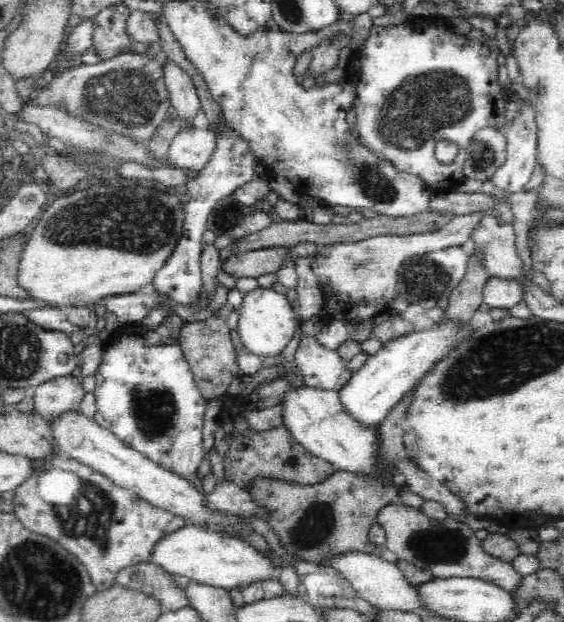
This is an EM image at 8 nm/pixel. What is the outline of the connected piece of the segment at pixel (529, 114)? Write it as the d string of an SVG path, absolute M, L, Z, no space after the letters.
M524 102L517 118L504 132L507 139L506 161L491 177L492 183L501 190L516 193L530 181L537 164L537 127L535 111Z

